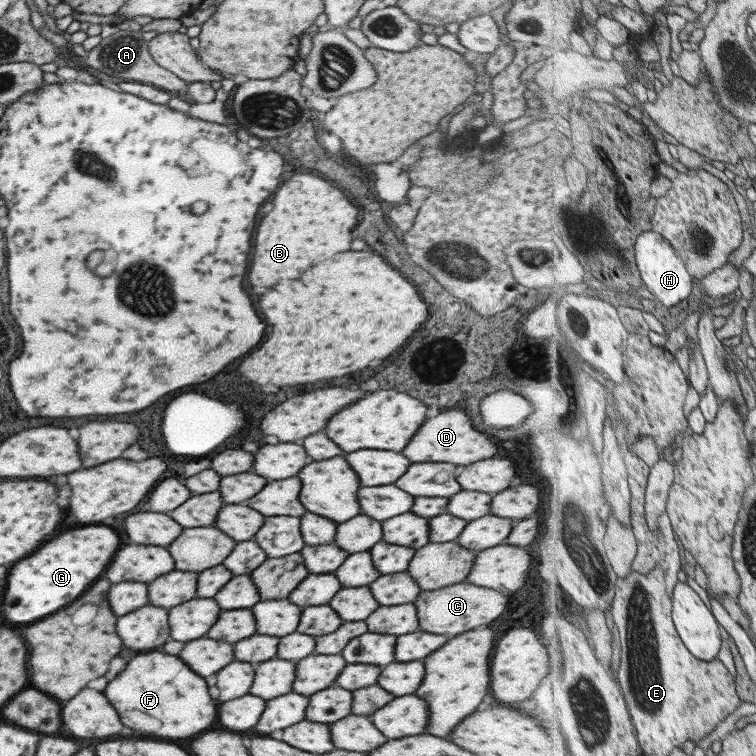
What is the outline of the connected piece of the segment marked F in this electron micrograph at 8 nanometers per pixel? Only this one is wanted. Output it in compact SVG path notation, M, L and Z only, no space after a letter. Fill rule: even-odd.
M161 652L133 656L103 694L117 710L121 724L143 736L189 738L207 730L215 720L215 702L209 698L205 682L179 658Z

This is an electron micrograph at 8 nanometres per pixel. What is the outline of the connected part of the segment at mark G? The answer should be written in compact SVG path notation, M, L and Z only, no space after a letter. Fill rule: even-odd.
M85 526L63 532L45 542L35 554L19 560L7 574L1 610L11 622L39 620L75 600L109 564L119 546L119 536L109 526Z

